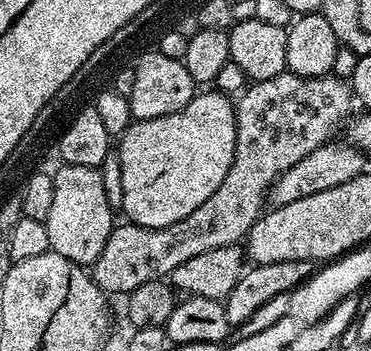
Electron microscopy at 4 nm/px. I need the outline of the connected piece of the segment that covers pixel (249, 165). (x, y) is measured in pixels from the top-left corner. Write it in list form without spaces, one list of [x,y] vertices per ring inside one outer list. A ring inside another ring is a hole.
[[[286,71],[271,79],[252,82],[235,101],[235,159],[231,163],[231,171],[227,171],[227,179],[219,183],[215,195],[211,195],[211,199],[207,199],[203,207],[195,207],[195,211],[191,211],[187,219],[179,219],[179,223],[171,223],[167,227],[152,229],[132,223],[118,224],[111,231],[107,243],[103,243],[99,259],[91,266],[93,281],[107,295],[128,295],[143,283],[168,278],[169,273],[175,271],[175,267],[181,266],[186,259],[191,259],[195,255],[203,255],[203,251],[215,251],[215,247],[227,247],[244,242],[248,238],[250,227],[266,208],[269,190],[277,181],[277,176],[295,167],[299,159],[311,155],[311,151],[315,151],[332,138],[329,136],[340,127],[341,120],[343,125],[350,116],[349,101],[351,102],[350,86],[342,78],[332,75],[304,77]]]

